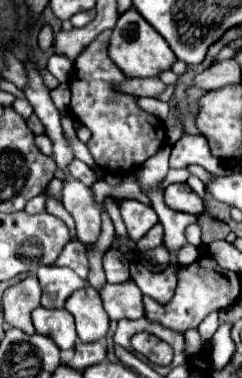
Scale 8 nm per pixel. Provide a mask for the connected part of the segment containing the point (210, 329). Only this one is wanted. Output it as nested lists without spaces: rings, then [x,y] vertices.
[[[213,311],[213,313],[209,313],[209,315],[201,321],[201,325],[199,325],[199,335],[201,335],[201,339],[203,339],[203,341],[209,341],[209,339],[213,337],[213,333],[217,331],[217,327],[219,327],[219,313]]]

